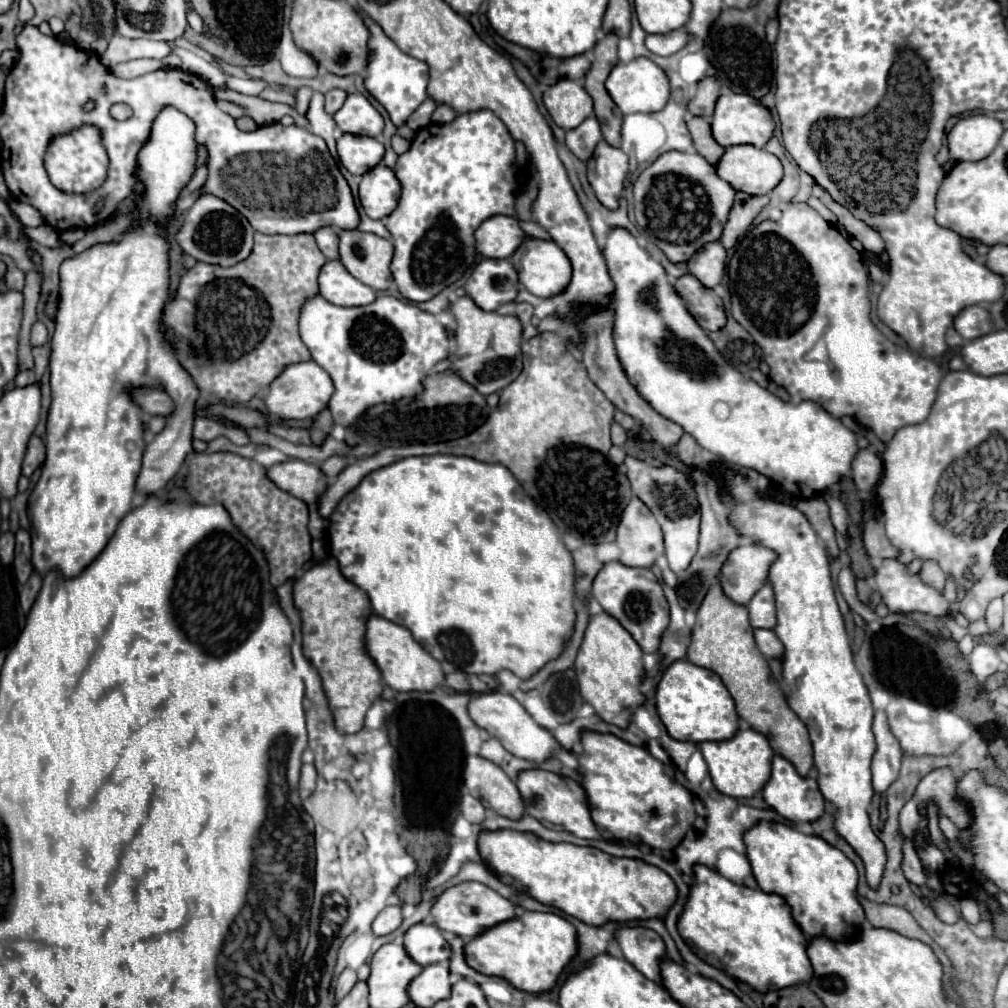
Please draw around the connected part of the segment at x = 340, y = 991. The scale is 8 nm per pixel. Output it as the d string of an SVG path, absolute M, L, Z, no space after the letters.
M346 968L342 974L340 974L340 978L338 978L338 986L336 986L336 1000L342 1000L352 988L354 988L354 984L358 982L358 976L356 976L356 970L352 970L352 968Z

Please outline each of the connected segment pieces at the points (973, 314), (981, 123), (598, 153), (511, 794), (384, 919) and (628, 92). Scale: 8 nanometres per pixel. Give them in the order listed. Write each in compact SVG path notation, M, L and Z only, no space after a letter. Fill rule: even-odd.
M970 306L970 308L962 310L962 312L956 316L954 328L956 328L958 334L964 336L966 340L970 340L970 338L980 338L980 336L992 332L990 312L988 312L984 306Z
M986 114L960 118L948 132L950 158L956 162L982 160L996 148L1002 132L1002 124Z
M600 142L588 162L588 182L596 192L596 198L608 210L618 208L624 180L628 174L628 156L622 148L612 148Z
M468 756L464 768L464 784L468 792L488 810L494 810L496 814L510 820L520 820L524 816L522 796L514 780L510 780L506 772L494 762L482 756Z
M386 906L374 920L372 932L374 936L384 936L398 930L402 924L402 908L400 906Z
M636 58L632 62L618 62L606 80L606 88L612 96L612 100L616 102L616 106L624 114L658 112L666 106L666 100L670 96L668 76L650 58Z

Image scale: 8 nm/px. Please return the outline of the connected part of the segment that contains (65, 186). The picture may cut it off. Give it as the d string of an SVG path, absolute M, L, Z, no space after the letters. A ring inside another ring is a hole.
M82 124L74 132L54 136L54 140L48 144L44 166L50 182L62 192L86 194L100 188L106 180L106 170L108 170L108 156L102 146L102 130L94 128L92 124Z

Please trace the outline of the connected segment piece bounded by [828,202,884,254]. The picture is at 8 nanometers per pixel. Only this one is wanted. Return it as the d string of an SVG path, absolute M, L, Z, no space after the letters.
M828 202L828 208L836 214L838 222L840 222L840 224L842 224L854 238L858 238L858 240L862 242L864 250L874 252L874 254L882 254L882 252L884 252L882 238L878 236L878 232L876 232L874 228L870 228L870 226L864 224L862 220L854 218L854 216L850 214L848 208L844 208L844 206L836 204L836 202Z

